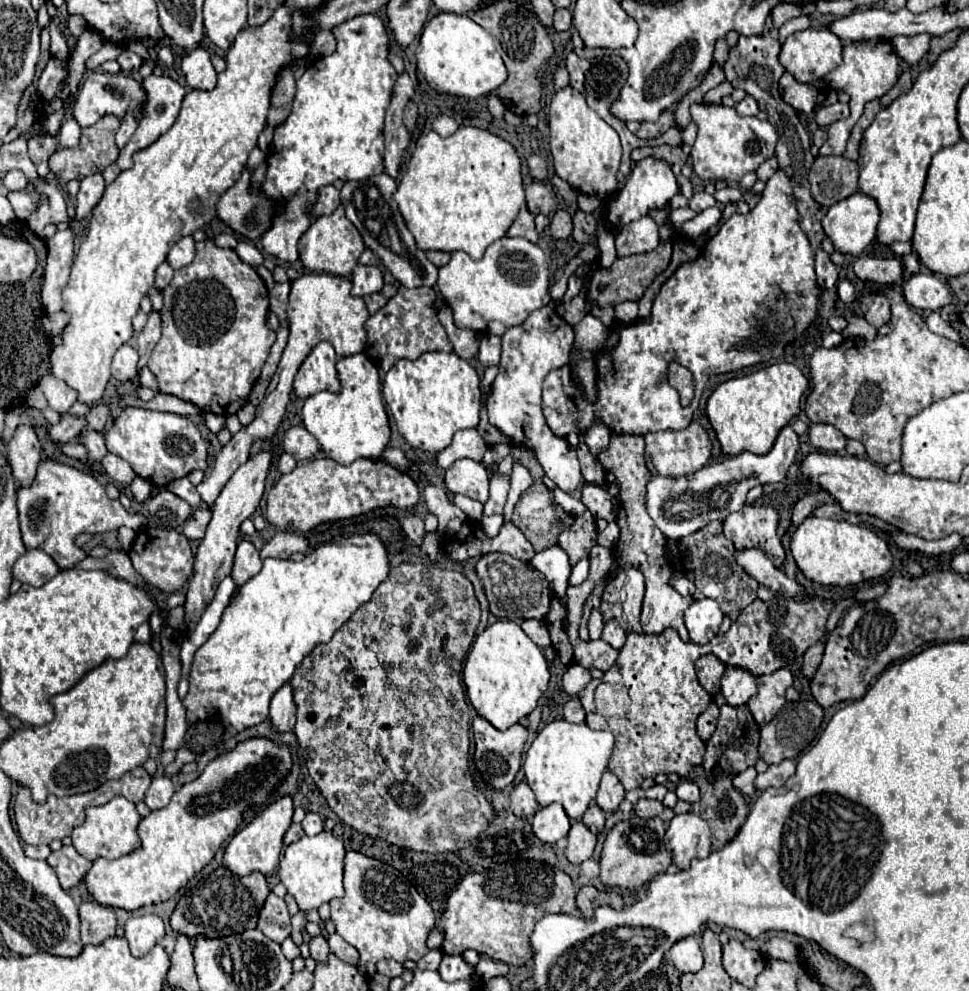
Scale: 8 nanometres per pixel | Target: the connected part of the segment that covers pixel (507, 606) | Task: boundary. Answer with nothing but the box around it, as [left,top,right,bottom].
[476,554,550,622]

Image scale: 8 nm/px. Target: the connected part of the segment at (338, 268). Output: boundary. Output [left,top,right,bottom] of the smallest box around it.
[298,206,366,276]

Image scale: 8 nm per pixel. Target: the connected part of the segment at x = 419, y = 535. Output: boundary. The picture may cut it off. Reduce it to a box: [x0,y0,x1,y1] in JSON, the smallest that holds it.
[402,516,426,546]

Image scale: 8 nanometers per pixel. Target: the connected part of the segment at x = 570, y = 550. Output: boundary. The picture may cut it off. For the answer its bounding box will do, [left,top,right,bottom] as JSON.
[558,512,596,566]

